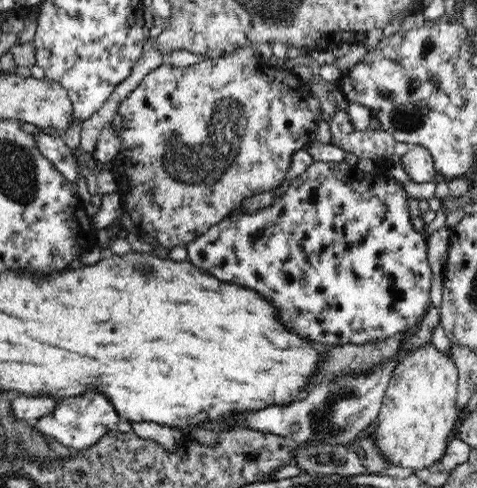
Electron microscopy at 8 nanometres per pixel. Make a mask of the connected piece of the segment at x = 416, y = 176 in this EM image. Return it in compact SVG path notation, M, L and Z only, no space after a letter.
M421 144L410 145L410 150L401 156L401 164L412 182L424 184L439 179L430 151Z

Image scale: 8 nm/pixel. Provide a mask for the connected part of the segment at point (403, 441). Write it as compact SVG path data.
M434 344L410 350L392 371L381 409L371 434L379 454L387 464L428 470L446 454L454 434L454 424L460 420L457 403L458 369L451 355L440 352Z

